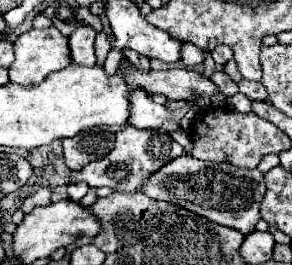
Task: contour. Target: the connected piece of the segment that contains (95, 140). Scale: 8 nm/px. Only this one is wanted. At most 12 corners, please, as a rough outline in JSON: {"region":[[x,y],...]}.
{"region":[[89,129],[63,139],[73,171],[105,157],[115,145],[109,129]]}

